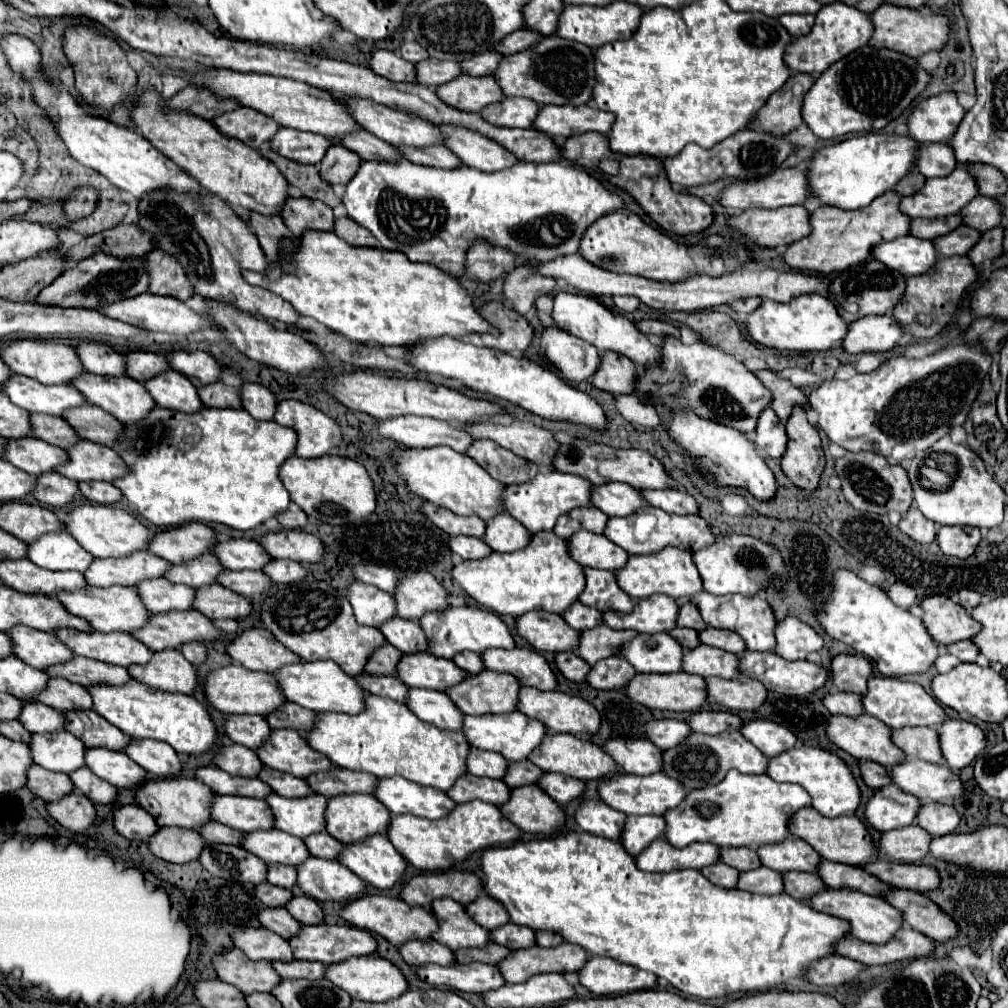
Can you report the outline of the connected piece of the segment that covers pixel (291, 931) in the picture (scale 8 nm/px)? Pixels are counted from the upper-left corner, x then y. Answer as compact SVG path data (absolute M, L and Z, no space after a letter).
M264 908L258 918L264 928L280 934L286 940L294 938L294 934L298 934L302 928L302 924L296 918L292 918L286 908Z

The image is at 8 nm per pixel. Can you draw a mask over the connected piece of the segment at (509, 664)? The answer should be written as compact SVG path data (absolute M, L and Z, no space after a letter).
M528 648L514 650L486 650L482 660L488 670L514 674L522 686L532 686L538 690L556 690L558 680L548 660Z

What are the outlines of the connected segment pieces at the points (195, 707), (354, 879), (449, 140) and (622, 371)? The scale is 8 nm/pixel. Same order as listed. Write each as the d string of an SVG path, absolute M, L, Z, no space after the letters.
M136 680L126 686L90 686L88 692L92 694L94 710L132 738L162 740L182 754L204 754L212 750L218 740L210 712L192 696L166 694Z
M310 856L298 866L298 888L320 902L348 902L364 892L366 882L340 862Z
M442 126L446 130L446 148L450 148L466 166L482 172L498 172L512 168L518 160L500 144L494 144L490 138L456 126Z
M604 352L600 366L592 376L592 384L612 394L630 394L634 388L634 374L640 374L636 364L616 352Z

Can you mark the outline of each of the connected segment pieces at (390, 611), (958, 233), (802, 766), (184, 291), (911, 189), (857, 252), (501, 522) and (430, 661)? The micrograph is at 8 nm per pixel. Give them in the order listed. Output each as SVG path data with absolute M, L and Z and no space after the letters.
M354 582L348 586L348 600L354 608L354 616L364 626L380 628L384 622L396 616L396 602L394 596L376 590L370 584Z
M960 226L952 234L936 238L934 244L938 246L938 252L944 256L966 256L970 246L978 244L980 238L982 238L982 232L978 232L976 228Z
M802 744L796 746L794 750L786 750L786 754L780 754L778 758L770 758L768 774L778 782L794 782L804 786L812 796L812 808L816 808L822 816L830 816L830 818L848 816L854 814L860 806L860 788L852 770L836 754L830 754L822 748L812 748Z
M152 250L144 258L150 276L148 292L172 296L178 300L188 300L194 294L190 282L186 282L186 274L182 266L178 266L178 260L170 258L170 254L162 250Z
M912 170L906 178L902 178L902 180L896 184L896 188L898 188L898 192L900 192L902 196L912 196L912 194L916 194L920 188L924 188L924 182L926 182L926 178L924 178L922 174L918 174L918 170Z
M890 190L890 194L882 194L882 198L876 198L862 210L840 210L836 206L822 204L810 216L812 234L790 244L784 252L784 262L802 272L826 274L840 272L864 262L872 254L872 248L880 242L910 234L912 218L900 210L900 200L902 196L896 190Z
M506 512L494 516L486 524L488 528L486 528L484 542L492 546L492 550L496 552L516 552L526 548L532 540L532 532Z
M434 654L402 656L396 674L410 688L426 688L426 690L440 690L440 692L468 678L468 674L460 670L452 660L438 658Z

